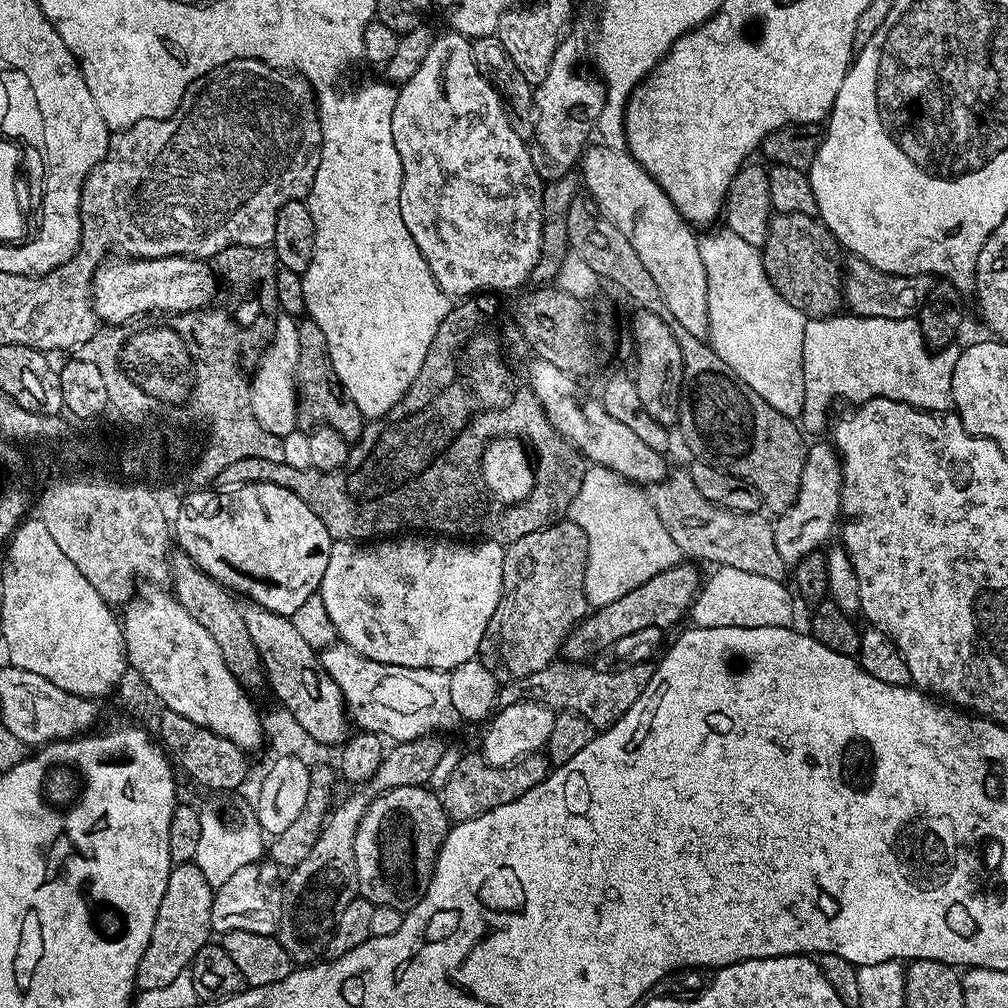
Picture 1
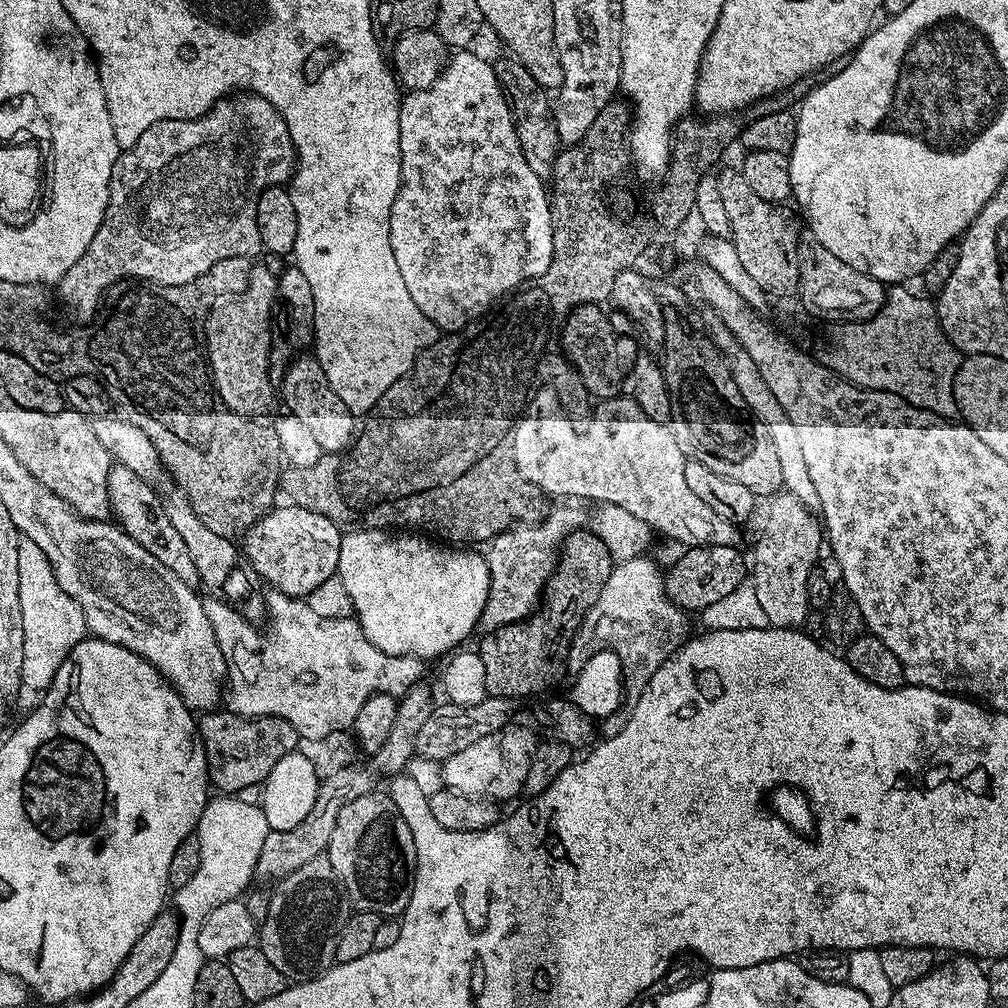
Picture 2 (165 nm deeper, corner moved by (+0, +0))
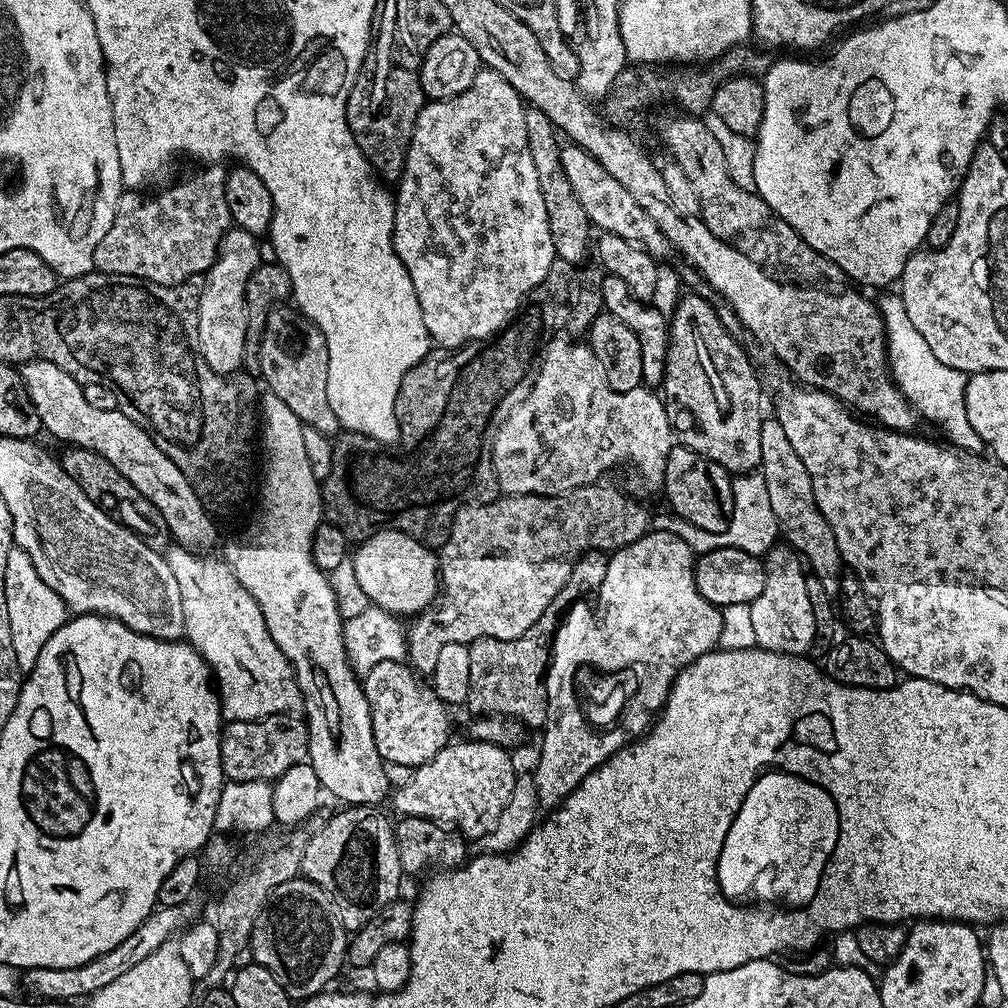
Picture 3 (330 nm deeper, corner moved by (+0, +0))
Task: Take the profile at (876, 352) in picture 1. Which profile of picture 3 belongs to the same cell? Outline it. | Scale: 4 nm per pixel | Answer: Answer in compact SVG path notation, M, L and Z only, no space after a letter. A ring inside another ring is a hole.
M898 294L879 297L878 307L884 315L884 333L888 339L888 368L900 393L912 403L923 419L925 416L930 423L937 424L955 447L963 448L965 452L983 453L985 447L982 438L978 438L978 430L974 430L974 426L970 426L970 418L966 418L964 395L968 376L938 362L938 357L934 350L930 350L926 338L922 338L914 322L910 322L906 306Z

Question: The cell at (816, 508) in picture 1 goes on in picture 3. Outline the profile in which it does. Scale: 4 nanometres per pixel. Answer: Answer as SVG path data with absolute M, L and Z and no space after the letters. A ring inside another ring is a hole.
M780 542L763 557L766 587L750 604L750 619L754 625L754 638L759 647L771 652L803 656L816 636L814 592L808 589L806 565L795 548ZM804 572L805 576L804 577ZM808 579L808 580L807 580ZM813 608L813 609L812 609Z

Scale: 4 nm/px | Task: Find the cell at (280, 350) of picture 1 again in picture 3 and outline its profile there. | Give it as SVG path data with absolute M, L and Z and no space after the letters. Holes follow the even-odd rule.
M235 226L229 228L220 251L216 253L216 261L202 280L195 347L198 349L199 359L208 364L210 370L221 374L239 373L243 369L240 367L244 364L244 352L249 351L246 286L260 264L259 244L260 240L246 230Z

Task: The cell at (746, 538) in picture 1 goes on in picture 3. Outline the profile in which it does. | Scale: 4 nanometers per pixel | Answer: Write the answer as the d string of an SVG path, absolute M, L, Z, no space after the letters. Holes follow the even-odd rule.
M564 334L557 335L549 340L552 341L549 344L547 341L546 347L539 357L530 397L524 403L519 403L519 407L515 407L507 413L504 418L504 424L497 430L496 437L493 438L492 473L497 476L497 486L500 488L501 493L504 496L563 496L566 492L573 492L575 488L597 483L603 477L600 476L603 472L608 472L611 468L618 467L619 464L632 464L633 470L640 475L641 486L646 491L652 492L655 488L656 491L663 489L666 458L674 446L674 433L672 431L672 423L668 421L668 415L662 410L656 410L656 412L636 412L636 407L640 404L639 395L631 392L615 392L610 387L606 374L594 354L594 350L587 342L569 338Z

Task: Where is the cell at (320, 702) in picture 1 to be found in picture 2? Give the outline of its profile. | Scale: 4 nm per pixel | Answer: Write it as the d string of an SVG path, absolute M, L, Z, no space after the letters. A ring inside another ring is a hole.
M112 414L93 419L92 429L98 436L98 442L106 446L115 463L126 466L126 470L134 470L134 474L138 474L142 482L149 484L158 493L166 510L166 518L170 518L170 523L177 528L182 542L186 542L186 551L190 553L190 558L194 558L194 570L198 570L200 584L208 587L212 591L209 593L215 599L233 605L236 612L248 620L263 621L266 616L266 596L263 591L260 593L260 588L262 589L260 577L233 541L214 534L214 530L207 528L198 518L198 514L194 514L184 491L172 481L171 474L164 469L158 450L150 442L150 438L146 438L146 434L138 430L138 426Z

